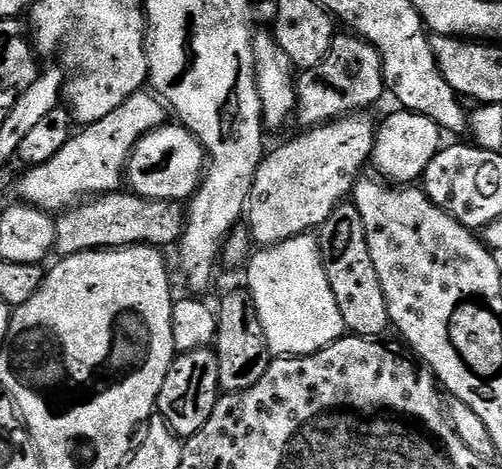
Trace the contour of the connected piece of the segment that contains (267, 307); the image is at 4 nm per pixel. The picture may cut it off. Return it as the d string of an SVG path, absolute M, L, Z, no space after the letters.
M315 233L299 234L290 240L279 242L276 246L257 249L247 263L247 270L246 289L254 296L258 320L262 320L262 329L266 331L266 344L273 355L311 356L328 349L331 342L339 342L345 337L342 312L338 312L338 300L334 300L334 292L330 288L324 257L320 251L320 239Z

